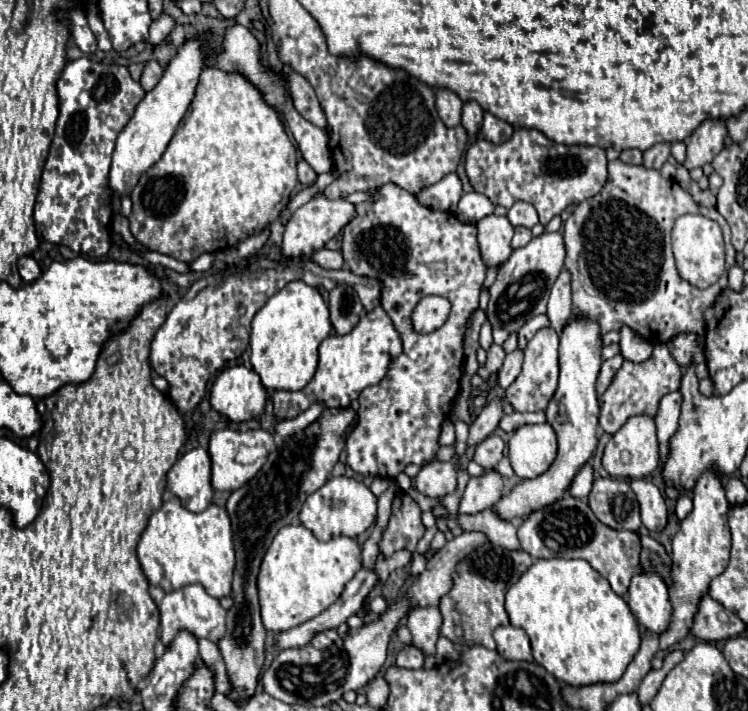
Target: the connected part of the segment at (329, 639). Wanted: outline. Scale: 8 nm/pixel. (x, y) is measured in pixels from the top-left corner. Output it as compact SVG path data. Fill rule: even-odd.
M324 630L324 632L318 632L318 634L310 640L310 644L312 644L314 648L318 648L318 650L324 650L324 648L328 648L336 638L338 638L338 632L336 632L336 630Z

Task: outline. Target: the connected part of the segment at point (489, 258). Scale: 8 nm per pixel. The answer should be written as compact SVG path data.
M486 216L478 224L478 244L480 244L480 256L488 268L498 268L508 260L512 254L510 240L514 236L514 228L506 218L500 216Z

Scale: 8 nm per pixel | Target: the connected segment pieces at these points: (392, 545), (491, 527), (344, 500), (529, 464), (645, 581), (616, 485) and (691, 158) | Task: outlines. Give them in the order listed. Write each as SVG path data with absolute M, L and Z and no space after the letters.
M398 492L392 502L392 516L380 542L380 552L390 558L394 550L406 548L416 550L418 540L424 536L426 526L422 524L422 510L406 492Z
M484 510L474 516L458 516L458 524L468 532L484 532L484 536L488 536L488 542L492 544L500 544L508 550L522 550L516 536L516 526L512 522L500 520L492 510Z
M330 478L320 490L306 498L300 510L300 520L318 540L328 540L336 534L356 538L376 522L376 496L370 492L368 486L364 486L364 482L358 482L354 478Z
M520 426L508 442L508 458L518 478L536 478L544 474L556 458L556 434L552 426Z
M648 572L636 574L630 582L628 606L638 624L648 632L660 636L670 628L672 602L668 596L668 586L660 576Z
M622 478L594 480L588 504L596 518L614 530L636 532L642 526L636 494Z
M706 120L684 142L688 146L688 156L682 166L686 170L700 168L712 162L714 156L718 156L726 146L726 126L720 120Z

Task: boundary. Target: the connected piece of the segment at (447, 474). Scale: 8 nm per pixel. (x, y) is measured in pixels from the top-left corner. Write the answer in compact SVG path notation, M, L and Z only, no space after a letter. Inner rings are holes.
M430 462L422 466L414 486L428 498L444 498L456 490L456 466L452 462Z

